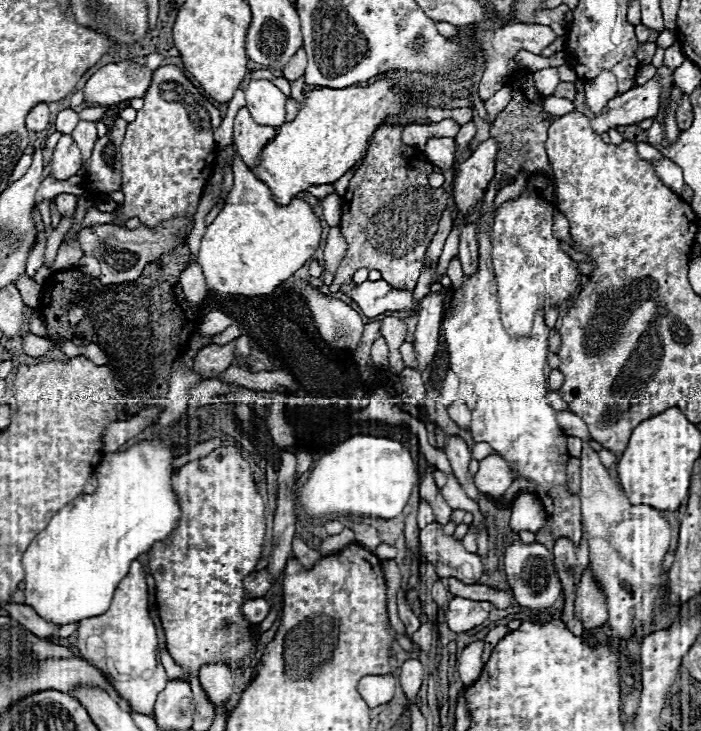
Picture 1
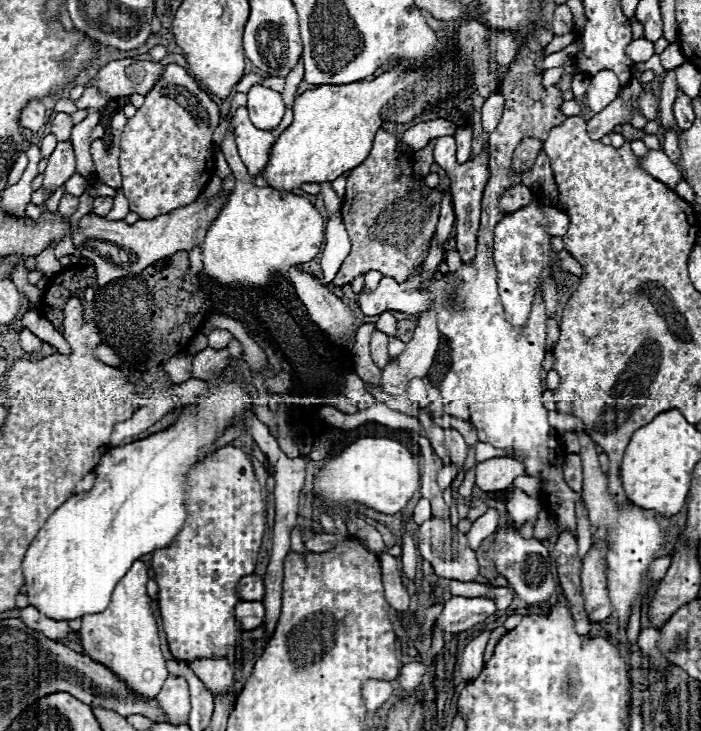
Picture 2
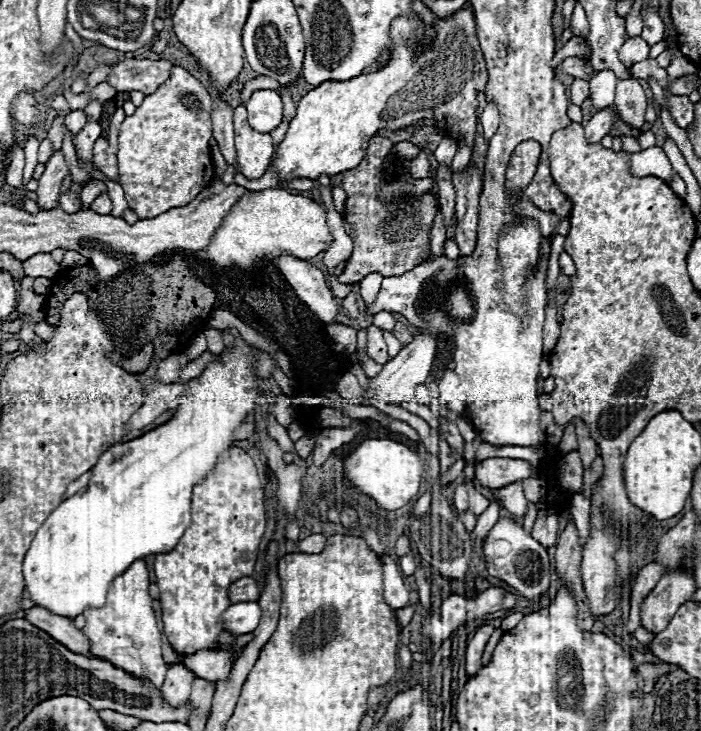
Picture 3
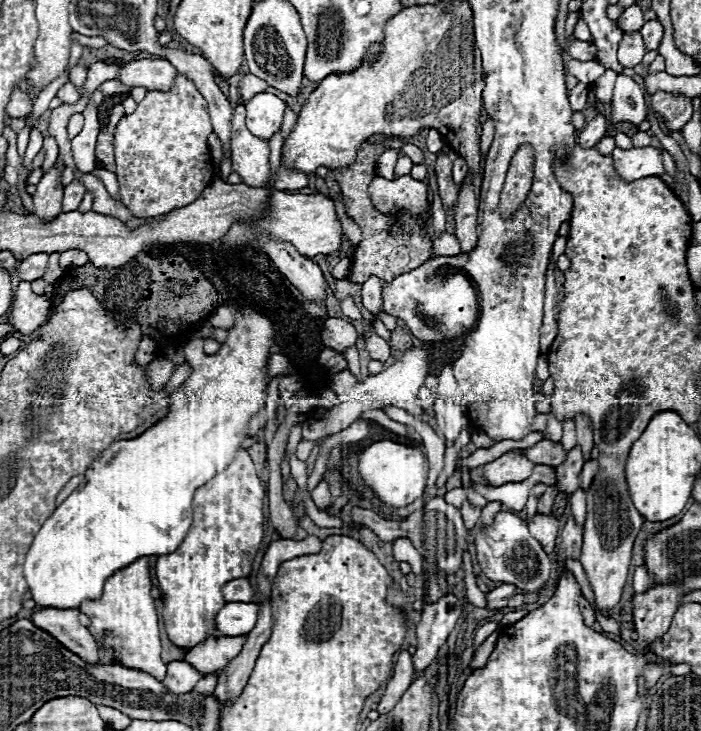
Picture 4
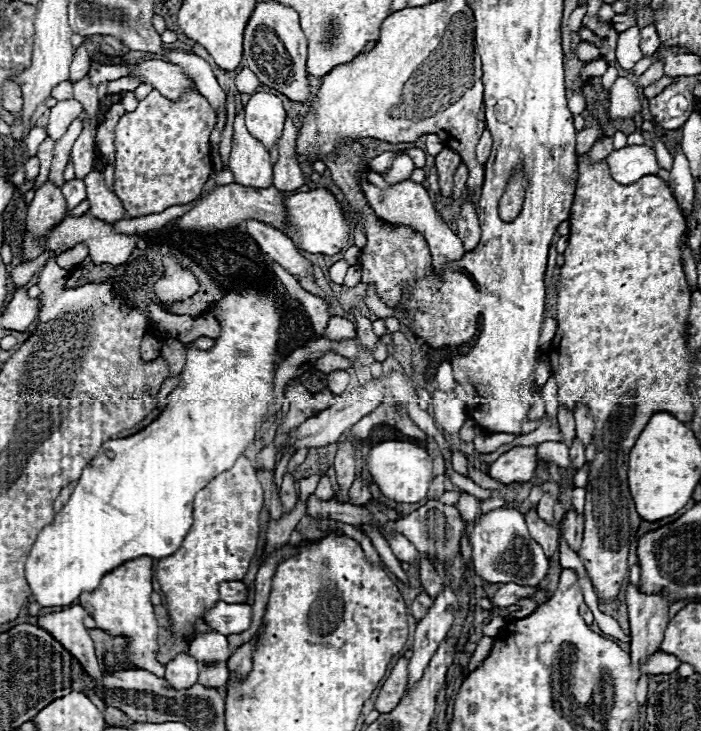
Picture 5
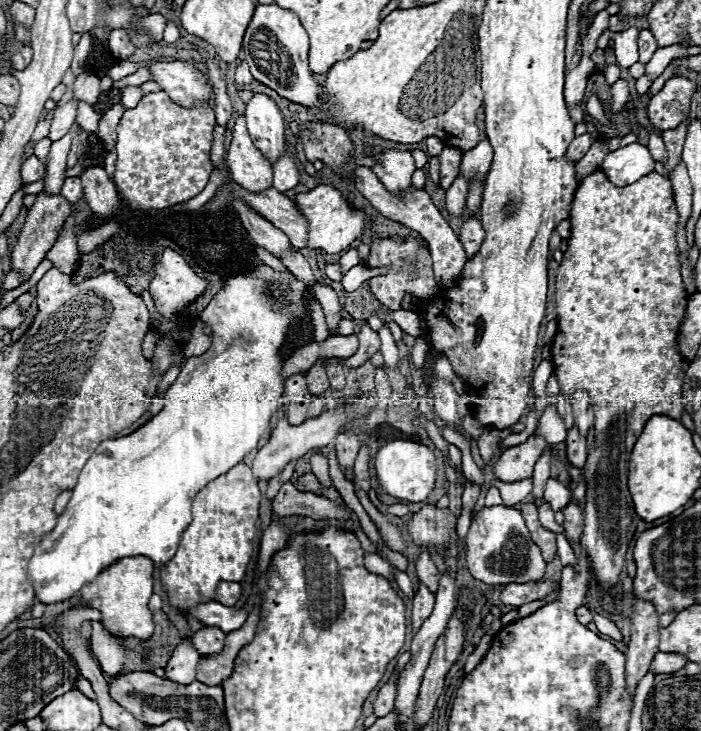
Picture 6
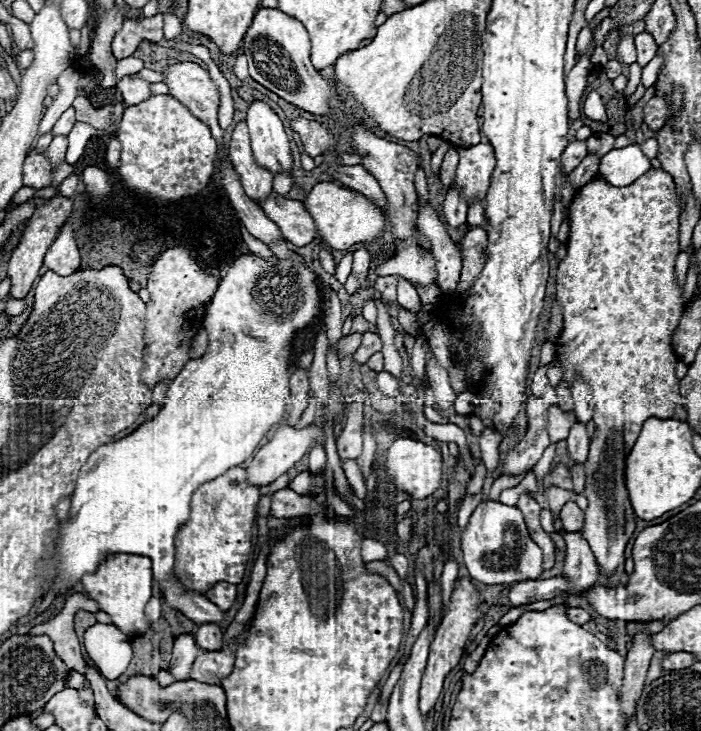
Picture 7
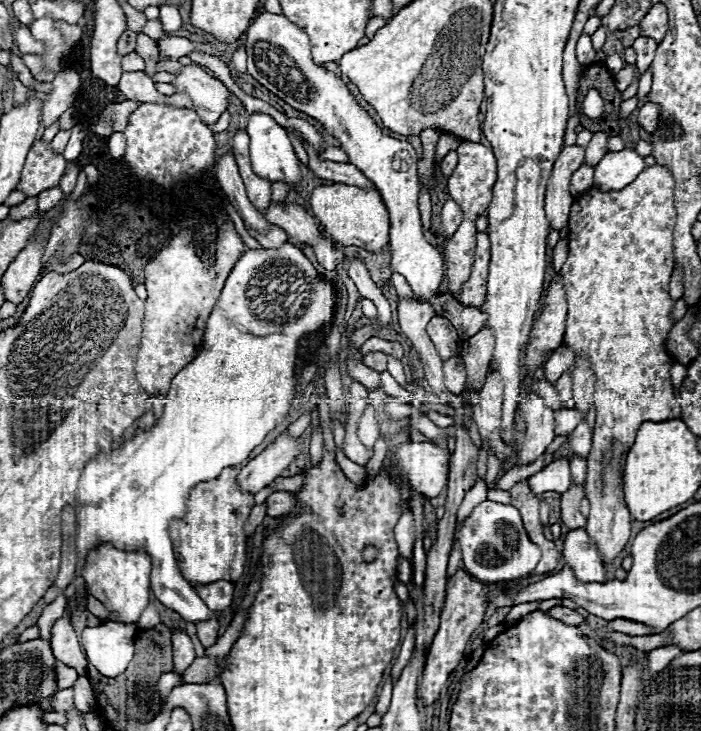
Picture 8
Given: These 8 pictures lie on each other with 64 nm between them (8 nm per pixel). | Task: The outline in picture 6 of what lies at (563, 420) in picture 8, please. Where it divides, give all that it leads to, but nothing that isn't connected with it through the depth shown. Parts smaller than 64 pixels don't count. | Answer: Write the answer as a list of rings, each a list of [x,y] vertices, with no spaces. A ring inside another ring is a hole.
[[[546,406],[544,414],[540,416],[536,436],[544,436],[544,440],[548,440],[548,444],[560,444],[566,440],[566,428],[564,428],[560,416],[556,414],[554,406]]]

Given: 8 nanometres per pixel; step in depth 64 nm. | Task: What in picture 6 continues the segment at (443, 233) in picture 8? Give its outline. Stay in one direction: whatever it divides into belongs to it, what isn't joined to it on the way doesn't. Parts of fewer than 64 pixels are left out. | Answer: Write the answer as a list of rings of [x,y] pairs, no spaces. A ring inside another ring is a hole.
[[[458,176],[454,180],[454,184],[446,192],[446,208],[448,208],[450,214],[454,214],[454,216],[462,216],[464,214],[466,192],[468,192],[468,182],[464,180],[464,176]]]

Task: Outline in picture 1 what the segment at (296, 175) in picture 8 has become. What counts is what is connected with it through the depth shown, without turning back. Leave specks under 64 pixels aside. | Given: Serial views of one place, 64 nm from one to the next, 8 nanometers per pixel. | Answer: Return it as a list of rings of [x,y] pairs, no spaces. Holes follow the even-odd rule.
[[[252,78],[244,90],[246,94],[246,108],[250,110],[252,118],[258,124],[268,126],[282,126],[286,122],[286,94],[282,94],[270,80]]]

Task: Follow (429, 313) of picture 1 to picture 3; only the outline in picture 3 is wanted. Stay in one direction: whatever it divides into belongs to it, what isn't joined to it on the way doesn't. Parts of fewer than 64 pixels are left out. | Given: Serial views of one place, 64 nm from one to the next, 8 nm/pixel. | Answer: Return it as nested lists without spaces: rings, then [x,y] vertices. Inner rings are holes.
[[[418,332],[410,344],[406,344],[398,356],[390,358],[382,372],[376,378],[370,378],[370,390],[364,390],[364,398],[378,400],[380,404],[388,404],[392,400],[410,400],[414,394],[414,388],[418,384],[424,384],[424,380],[430,374],[432,362],[436,354],[436,336],[430,332]]]

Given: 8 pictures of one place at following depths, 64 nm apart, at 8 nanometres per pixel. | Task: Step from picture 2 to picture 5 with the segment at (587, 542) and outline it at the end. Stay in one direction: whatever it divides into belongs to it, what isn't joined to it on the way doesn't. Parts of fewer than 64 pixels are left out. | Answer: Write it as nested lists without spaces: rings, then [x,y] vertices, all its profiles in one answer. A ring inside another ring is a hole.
[[[574,488],[572,490],[572,508],[576,510],[576,514],[584,514],[584,494],[586,490],[584,488]]]

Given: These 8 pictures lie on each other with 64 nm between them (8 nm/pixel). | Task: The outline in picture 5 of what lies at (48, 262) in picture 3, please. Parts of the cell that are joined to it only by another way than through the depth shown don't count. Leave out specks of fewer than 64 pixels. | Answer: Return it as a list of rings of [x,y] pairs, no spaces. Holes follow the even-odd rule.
[[[64,250],[46,251],[44,254],[40,254],[36,260],[28,260],[28,262],[24,262],[24,264],[12,268],[12,274],[10,274],[10,276],[12,276],[14,286],[24,286],[24,284],[28,284],[28,282],[32,280],[32,276],[46,264],[46,260],[52,256],[59,255],[62,252],[64,252]]]

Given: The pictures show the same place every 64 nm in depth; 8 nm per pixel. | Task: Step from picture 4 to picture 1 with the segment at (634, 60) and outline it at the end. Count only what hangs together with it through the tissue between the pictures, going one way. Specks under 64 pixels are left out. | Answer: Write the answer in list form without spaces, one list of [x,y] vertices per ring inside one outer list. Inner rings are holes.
[[[650,42],[640,44],[638,50],[636,50],[638,62],[640,62],[640,64],[650,64],[650,60],[652,60],[652,56],[654,56],[654,50],[656,50],[656,44],[650,44]]]

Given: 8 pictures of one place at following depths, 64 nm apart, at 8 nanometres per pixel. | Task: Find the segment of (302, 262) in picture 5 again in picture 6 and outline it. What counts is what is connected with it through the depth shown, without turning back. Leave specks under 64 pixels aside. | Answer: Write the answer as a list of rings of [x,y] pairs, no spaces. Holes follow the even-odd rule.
[[[238,198],[234,200],[234,206],[236,206],[238,214],[240,214],[240,220],[242,220],[244,228],[248,230],[248,234],[254,238],[254,242],[256,242],[258,246],[266,248],[268,252],[272,252],[272,254],[278,256],[278,258],[282,258],[284,252],[292,250],[288,236],[284,236],[284,232],[280,232],[280,228],[272,226],[272,224],[270,224],[268,220],[264,220],[260,214],[248,210],[248,208],[244,206],[244,202],[240,202]]]

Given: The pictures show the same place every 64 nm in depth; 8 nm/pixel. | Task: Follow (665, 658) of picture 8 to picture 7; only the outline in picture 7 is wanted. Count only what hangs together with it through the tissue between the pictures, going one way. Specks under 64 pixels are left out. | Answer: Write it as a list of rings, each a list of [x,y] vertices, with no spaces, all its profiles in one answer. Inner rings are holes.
[[[656,652],[654,654],[654,660],[650,664],[650,670],[648,670],[648,676],[646,676],[646,684],[650,684],[652,680],[656,680],[656,676],[660,676],[660,658],[664,658],[668,652]]]

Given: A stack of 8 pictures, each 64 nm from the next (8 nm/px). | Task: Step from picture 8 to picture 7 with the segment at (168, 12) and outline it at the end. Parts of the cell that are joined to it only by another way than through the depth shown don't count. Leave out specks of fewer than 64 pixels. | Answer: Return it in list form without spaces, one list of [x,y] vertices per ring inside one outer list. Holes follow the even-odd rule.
[[[164,14],[164,38],[174,40],[182,32],[182,24],[174,14]]]

